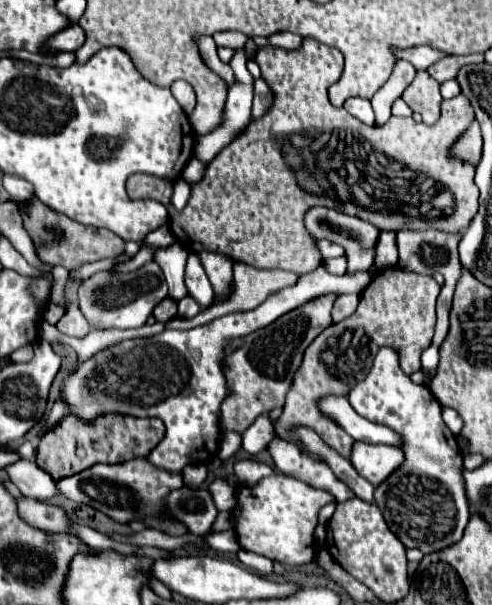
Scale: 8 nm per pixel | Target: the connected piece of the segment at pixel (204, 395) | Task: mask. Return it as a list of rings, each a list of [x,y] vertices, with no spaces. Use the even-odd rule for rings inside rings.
[[[322,265],[306,275],[300,275],[298,283],[292,287],[286,287],[284,291],[278,291],[276,295],[268,297],[260,307],[252,311],[240,311],[232,313],[226,317],[220,317],[208,325],[194,327],[194,329],[164,329],[160,335],[154,337],[144,337],[144,339],[128,339],[122,341],[114,347],[108,347],[94,355],[94,359],[82,363],[76,371],[72,371],[62,387],[64,399],[68,403],[68,411],[76,413],[78,417],[84,419],[94,419],[96,415],[104,413],[122,413],[122,415],[134,415],[134,417],[160,417],[166,425],[166,435],[156,445],[156,449],[148,455],[148,459],[162,469],[168,471],[182,471],[184,465],[196,463],[204,465],[206,457],[212,461],[218,453],[218,443],[220,443],[220,403],[228,395],[228,385],[222,375],[222,357],[224,349],[228,345],[228,339],[232,337],[242,337],[248,335],[260,327],[270,325],[276,321],[280,315],[302,307],[304,303],[310,303],[312,299],[324,297],[324,295],[340,295],[340,293],[362,293],[370,283],[368,271],[356,271],[356,273],[344,273],[344,275],[332,275],[328,273]]]

